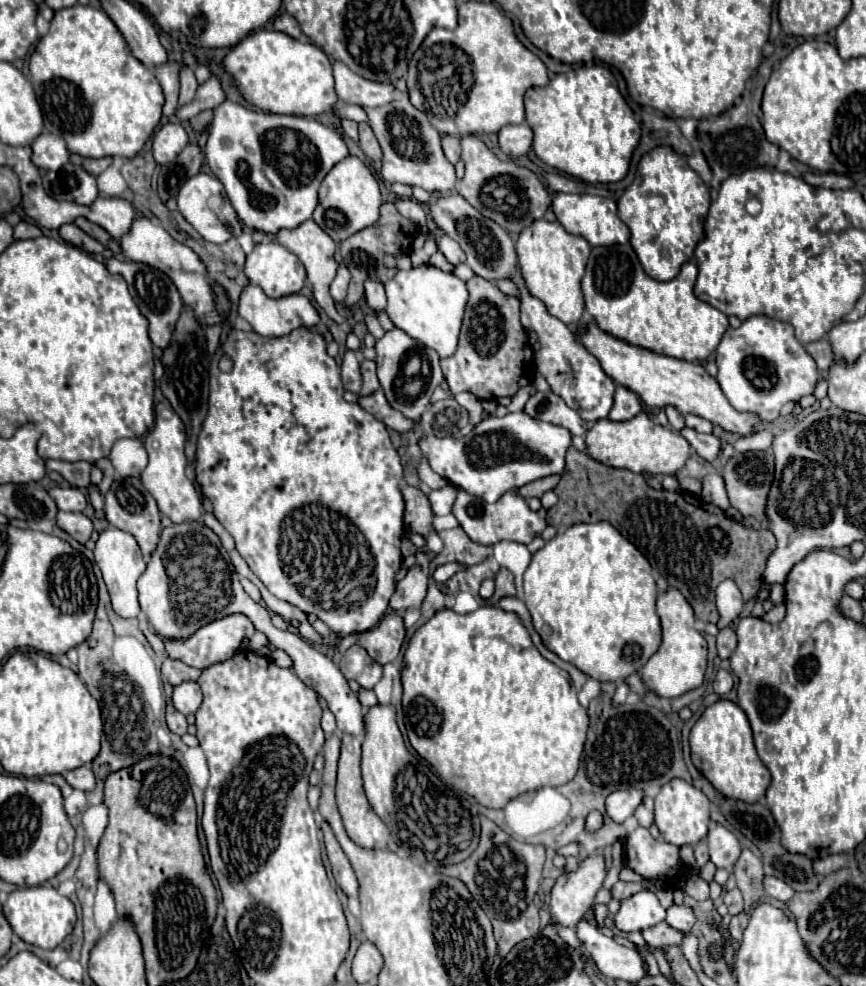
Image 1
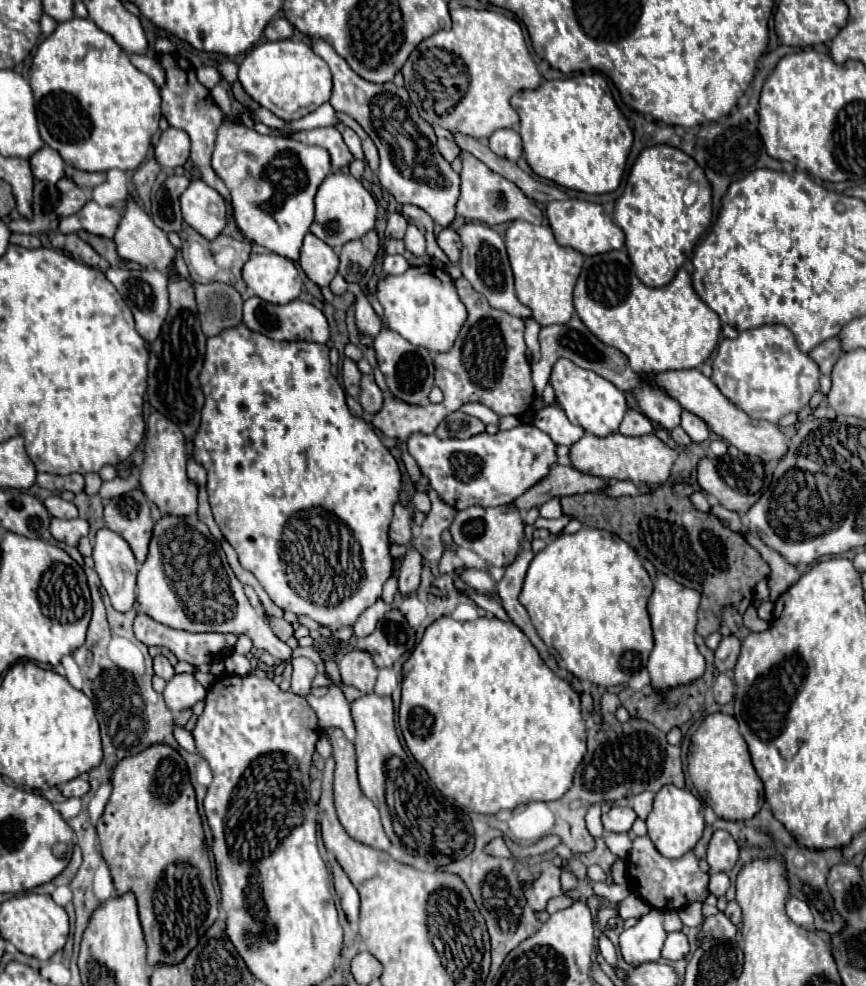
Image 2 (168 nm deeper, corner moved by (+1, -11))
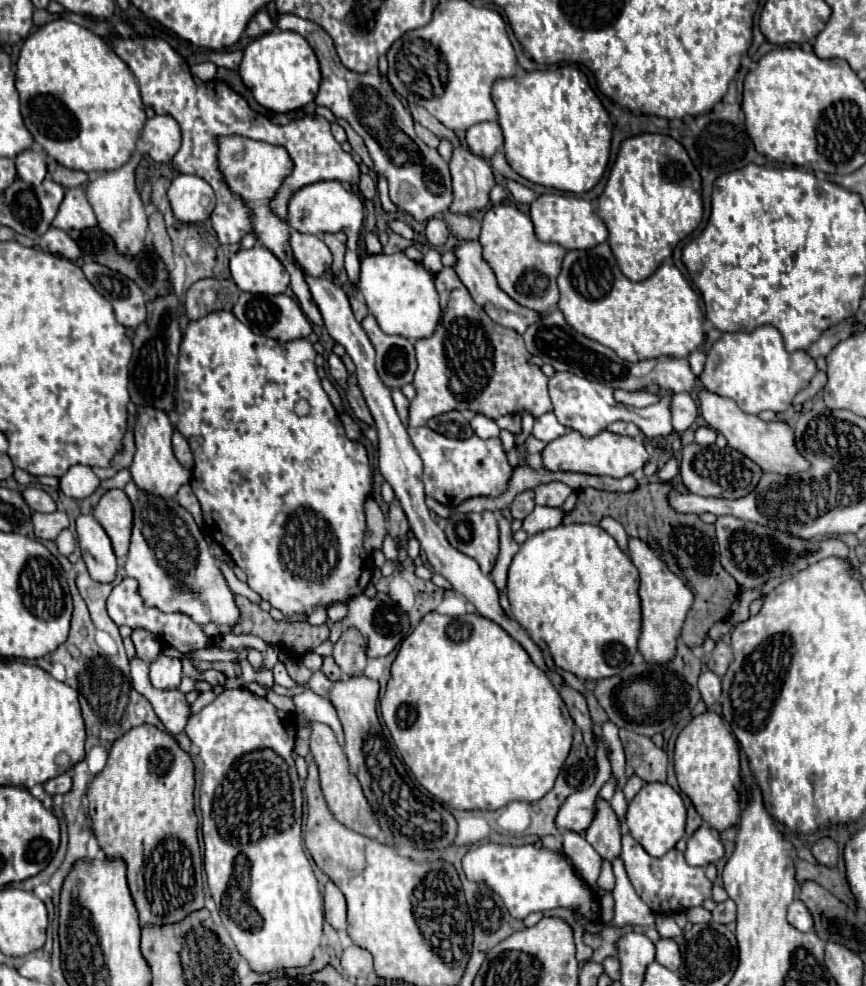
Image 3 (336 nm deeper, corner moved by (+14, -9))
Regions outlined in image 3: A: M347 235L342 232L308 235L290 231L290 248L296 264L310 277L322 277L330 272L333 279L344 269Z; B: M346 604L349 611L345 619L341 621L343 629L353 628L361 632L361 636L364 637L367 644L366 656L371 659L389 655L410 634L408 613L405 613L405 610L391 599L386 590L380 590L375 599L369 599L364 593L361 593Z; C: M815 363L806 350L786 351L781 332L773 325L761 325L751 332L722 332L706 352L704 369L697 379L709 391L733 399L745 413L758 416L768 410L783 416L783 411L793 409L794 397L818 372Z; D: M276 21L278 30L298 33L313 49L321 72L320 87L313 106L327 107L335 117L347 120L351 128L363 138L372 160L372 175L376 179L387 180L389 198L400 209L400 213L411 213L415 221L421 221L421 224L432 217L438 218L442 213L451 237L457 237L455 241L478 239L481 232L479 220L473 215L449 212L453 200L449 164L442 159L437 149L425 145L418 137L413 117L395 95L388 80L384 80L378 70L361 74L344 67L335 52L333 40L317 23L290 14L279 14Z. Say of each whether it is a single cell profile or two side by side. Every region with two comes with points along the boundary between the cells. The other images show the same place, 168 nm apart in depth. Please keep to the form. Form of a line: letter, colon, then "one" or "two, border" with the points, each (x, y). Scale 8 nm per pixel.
A: two, border (320, 236), (320, 239), (331, 253), (330, 271)
B: one
C: one
D: one

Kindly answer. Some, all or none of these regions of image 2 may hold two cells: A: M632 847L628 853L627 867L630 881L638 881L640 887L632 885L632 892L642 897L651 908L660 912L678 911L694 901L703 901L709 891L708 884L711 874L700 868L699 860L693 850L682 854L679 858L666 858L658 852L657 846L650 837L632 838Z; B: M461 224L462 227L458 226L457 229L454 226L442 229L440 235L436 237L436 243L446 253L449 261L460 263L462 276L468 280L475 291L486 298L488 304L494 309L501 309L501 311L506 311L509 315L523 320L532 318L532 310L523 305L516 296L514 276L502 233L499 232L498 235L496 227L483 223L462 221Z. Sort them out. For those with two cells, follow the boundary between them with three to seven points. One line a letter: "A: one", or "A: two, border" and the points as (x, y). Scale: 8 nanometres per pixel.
A: one
B: two, border (457, 229), (456, 231), (460, 237), (459, 261)

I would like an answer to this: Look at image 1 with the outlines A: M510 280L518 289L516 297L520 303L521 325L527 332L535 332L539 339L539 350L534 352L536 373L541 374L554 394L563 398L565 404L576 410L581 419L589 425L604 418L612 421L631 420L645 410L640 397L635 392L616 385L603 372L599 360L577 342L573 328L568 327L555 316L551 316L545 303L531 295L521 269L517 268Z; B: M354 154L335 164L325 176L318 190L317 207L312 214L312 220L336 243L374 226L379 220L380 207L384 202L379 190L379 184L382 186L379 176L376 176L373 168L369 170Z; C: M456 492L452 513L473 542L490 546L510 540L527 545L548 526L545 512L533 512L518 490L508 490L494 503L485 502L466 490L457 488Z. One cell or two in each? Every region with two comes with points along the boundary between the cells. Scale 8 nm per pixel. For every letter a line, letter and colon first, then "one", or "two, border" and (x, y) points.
A: two, border (616, 385), (612, 401), (608, 417)
B: one
C: one

